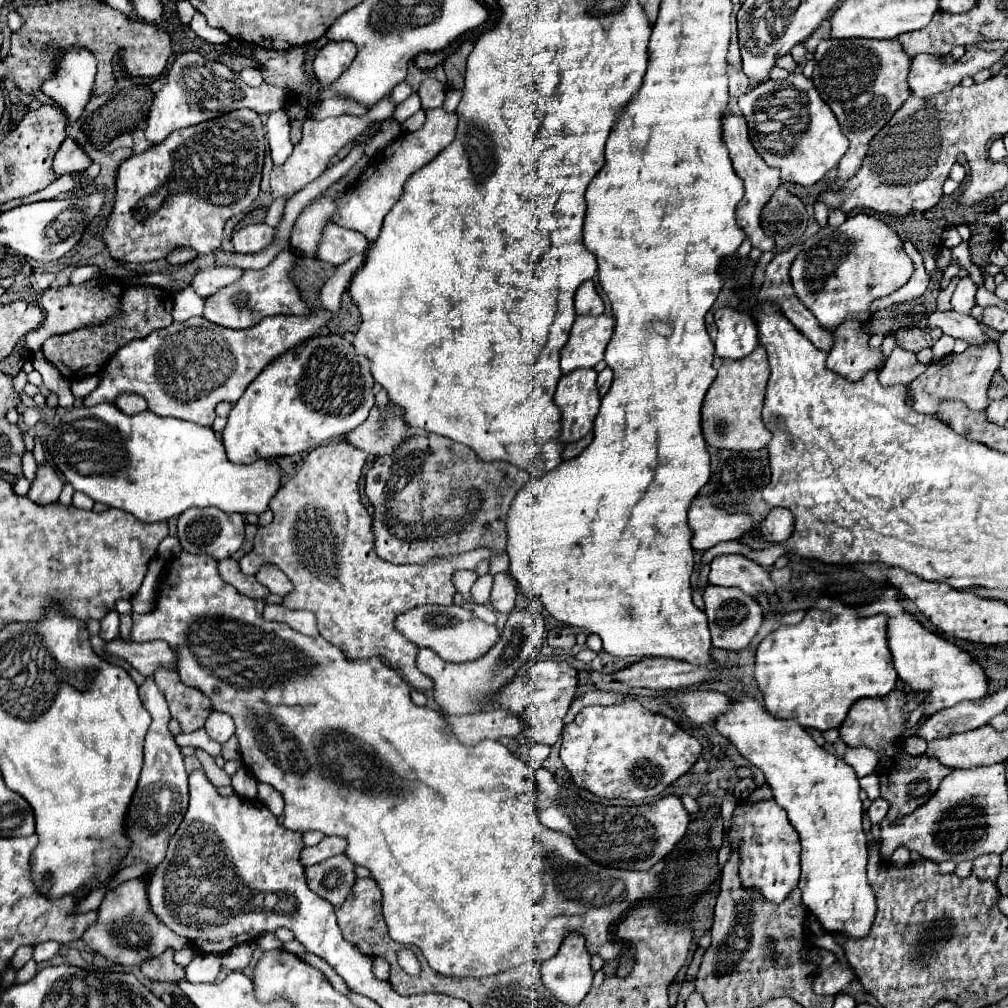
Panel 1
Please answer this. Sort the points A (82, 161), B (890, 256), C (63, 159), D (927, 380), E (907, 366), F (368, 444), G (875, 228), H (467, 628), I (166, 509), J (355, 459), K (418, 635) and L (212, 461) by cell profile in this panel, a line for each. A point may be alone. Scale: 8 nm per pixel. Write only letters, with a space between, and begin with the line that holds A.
A C
B G
D
E
F
H K
I L
J

